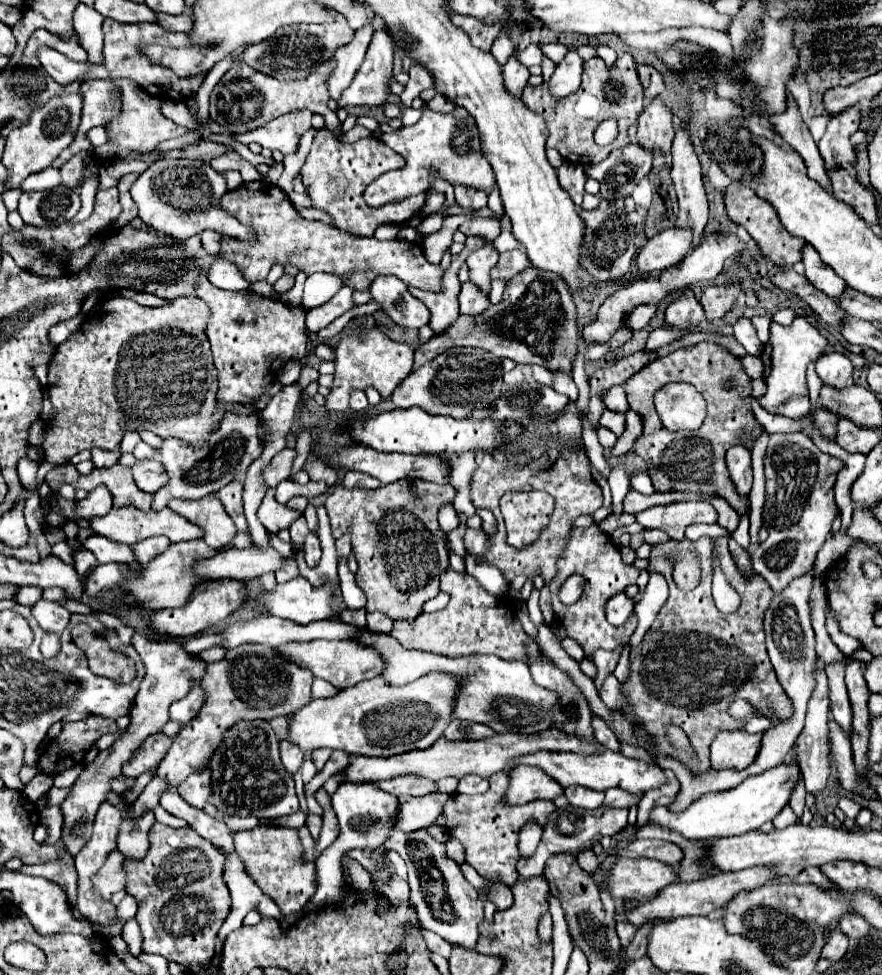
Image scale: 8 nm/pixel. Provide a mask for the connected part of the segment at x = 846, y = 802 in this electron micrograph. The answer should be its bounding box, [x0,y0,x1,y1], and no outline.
[839,798,861,819]

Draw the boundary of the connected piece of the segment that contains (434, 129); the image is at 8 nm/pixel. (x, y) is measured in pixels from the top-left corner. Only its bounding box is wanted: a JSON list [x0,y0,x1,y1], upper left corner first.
[365,107,495,207]

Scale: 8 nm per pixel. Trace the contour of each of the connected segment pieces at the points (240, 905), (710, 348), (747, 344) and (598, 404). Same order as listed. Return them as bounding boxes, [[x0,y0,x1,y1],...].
[[219,851,301,941],[625,343,757,515],[733,319,761,355],[587,395,605,427]]

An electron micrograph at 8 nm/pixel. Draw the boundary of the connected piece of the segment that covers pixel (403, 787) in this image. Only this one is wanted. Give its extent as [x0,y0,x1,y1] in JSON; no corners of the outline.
[379,775,437,795]

